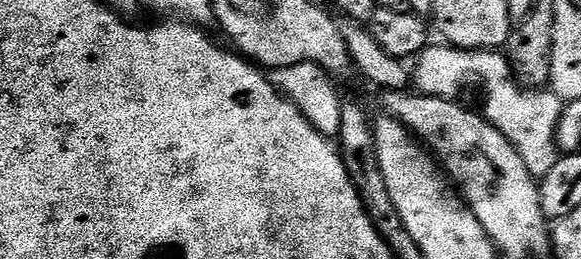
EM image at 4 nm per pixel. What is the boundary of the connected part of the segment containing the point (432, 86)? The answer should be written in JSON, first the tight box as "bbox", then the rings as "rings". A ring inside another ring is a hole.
{"bbox":[411,43,563,177],"rings":[[[434,43],[416,57],[417,69],[414,67],[411,72],[416,91],[427,96],[457,98],[468,84],[478,84],[485,91],[485,119],[510,140],[533,177],[545,176],[559,158],[557,127],[563,101],[552,90],[525,88],[519,84],[513,77],[508,55],[501,53],[500,56],[500,51],[455,48],[440,43]]]}

